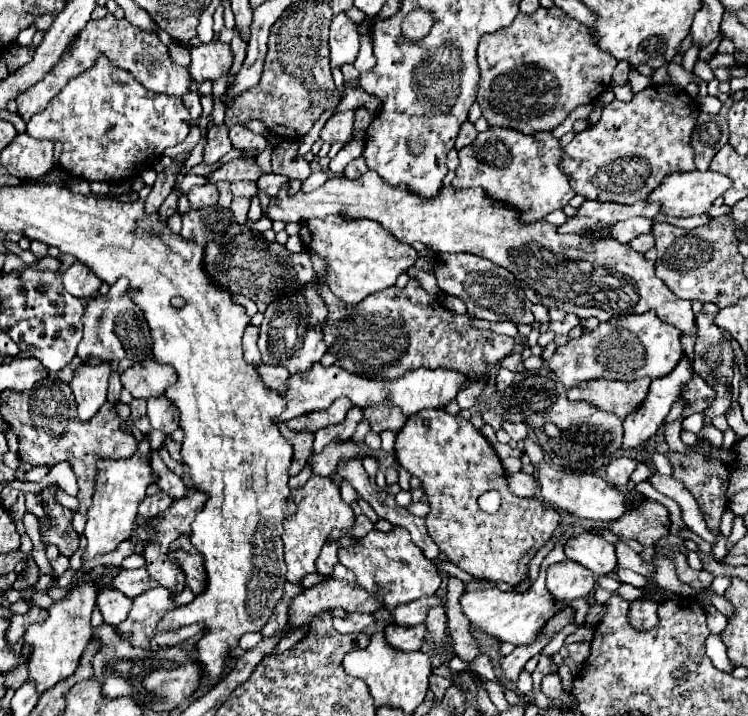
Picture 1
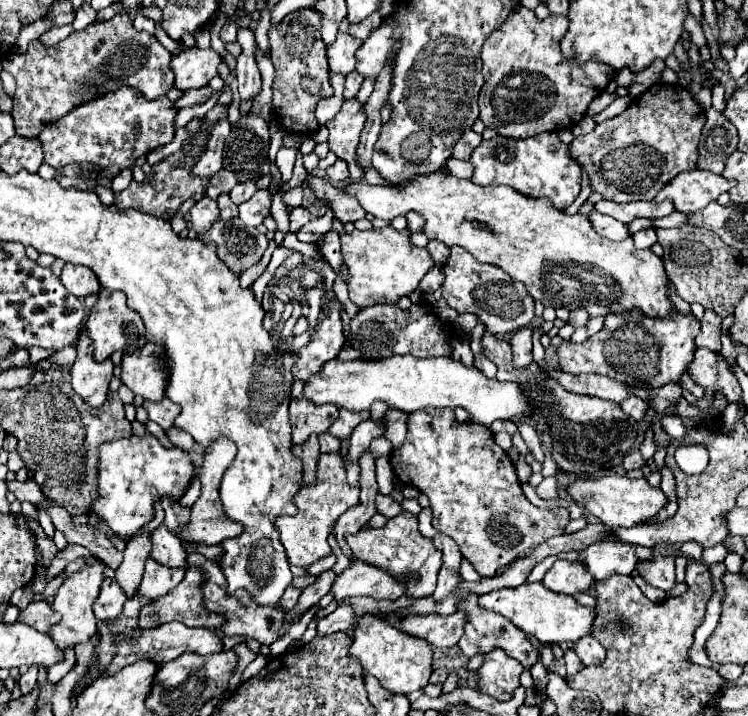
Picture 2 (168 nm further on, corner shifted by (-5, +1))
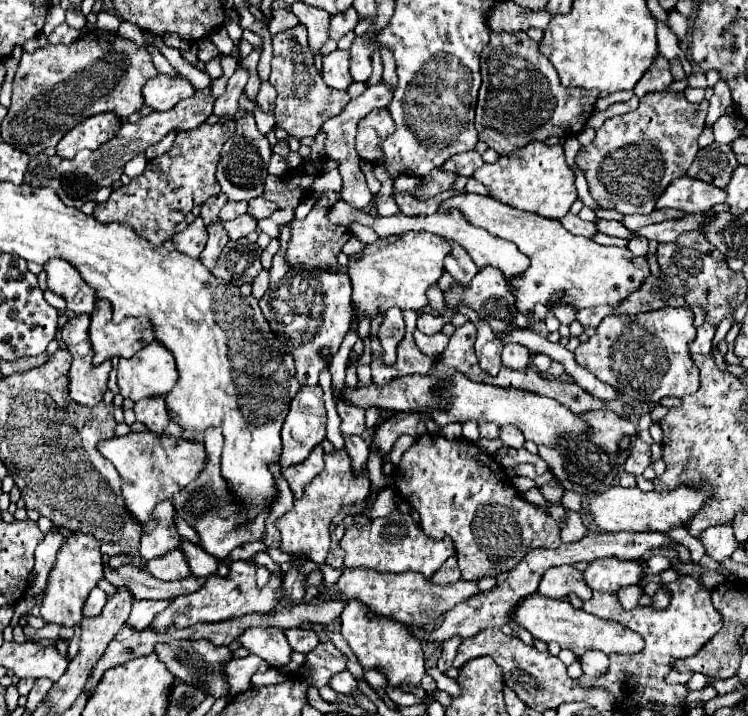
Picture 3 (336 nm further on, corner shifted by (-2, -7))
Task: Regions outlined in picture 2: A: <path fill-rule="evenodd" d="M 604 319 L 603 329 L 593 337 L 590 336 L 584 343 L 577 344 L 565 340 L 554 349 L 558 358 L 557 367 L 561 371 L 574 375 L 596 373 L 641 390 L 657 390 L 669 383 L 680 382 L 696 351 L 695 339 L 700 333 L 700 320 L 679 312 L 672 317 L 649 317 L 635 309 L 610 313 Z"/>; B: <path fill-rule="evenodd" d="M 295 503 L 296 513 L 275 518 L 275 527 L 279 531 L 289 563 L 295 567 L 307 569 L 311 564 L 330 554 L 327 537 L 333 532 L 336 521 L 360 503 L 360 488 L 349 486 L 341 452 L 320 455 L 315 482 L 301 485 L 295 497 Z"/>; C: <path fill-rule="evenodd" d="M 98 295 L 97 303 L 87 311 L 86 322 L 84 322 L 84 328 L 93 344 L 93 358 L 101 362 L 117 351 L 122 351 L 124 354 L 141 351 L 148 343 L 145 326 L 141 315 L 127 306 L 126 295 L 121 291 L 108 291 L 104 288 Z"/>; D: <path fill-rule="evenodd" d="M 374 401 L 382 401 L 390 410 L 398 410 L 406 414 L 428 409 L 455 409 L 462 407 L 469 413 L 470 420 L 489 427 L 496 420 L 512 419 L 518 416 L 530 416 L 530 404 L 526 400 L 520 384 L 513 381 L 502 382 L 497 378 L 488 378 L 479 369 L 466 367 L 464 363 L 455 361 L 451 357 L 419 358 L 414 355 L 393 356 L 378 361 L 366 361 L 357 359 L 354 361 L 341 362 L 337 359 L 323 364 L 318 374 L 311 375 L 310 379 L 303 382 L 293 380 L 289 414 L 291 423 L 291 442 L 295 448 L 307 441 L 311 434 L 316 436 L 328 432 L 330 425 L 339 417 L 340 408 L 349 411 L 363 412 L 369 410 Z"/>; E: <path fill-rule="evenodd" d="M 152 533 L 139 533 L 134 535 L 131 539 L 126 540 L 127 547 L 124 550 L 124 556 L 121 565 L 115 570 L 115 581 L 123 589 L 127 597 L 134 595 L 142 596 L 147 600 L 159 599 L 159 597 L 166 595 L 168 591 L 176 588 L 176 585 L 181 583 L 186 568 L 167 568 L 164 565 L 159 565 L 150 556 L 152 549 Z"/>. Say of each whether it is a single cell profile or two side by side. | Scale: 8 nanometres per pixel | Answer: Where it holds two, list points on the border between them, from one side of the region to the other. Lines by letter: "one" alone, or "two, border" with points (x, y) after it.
A: one
B: one
C: one
D: two, border (304, 382), (301, 392), (307, 399), (316, 405), (331, 403), (339, 408)
E: two, border (150, 556), (144, 562), (144, 569), (135, 590), (136, 593)

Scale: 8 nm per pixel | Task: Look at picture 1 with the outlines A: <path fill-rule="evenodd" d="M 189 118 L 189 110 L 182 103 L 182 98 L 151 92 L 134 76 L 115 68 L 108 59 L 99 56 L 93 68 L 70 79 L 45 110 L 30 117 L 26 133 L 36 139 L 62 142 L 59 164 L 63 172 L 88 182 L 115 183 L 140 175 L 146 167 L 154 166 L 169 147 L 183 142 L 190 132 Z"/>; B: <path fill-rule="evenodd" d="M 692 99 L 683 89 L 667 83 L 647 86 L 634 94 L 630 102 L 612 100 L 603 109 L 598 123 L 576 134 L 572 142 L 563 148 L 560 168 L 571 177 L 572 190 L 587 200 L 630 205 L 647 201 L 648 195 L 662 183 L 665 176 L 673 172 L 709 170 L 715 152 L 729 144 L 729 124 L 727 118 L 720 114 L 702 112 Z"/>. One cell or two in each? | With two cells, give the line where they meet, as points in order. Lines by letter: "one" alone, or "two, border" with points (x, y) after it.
A: one
B: two, border (701, 111), (696, 117), (690, 137), (694, 165), (697, 169)

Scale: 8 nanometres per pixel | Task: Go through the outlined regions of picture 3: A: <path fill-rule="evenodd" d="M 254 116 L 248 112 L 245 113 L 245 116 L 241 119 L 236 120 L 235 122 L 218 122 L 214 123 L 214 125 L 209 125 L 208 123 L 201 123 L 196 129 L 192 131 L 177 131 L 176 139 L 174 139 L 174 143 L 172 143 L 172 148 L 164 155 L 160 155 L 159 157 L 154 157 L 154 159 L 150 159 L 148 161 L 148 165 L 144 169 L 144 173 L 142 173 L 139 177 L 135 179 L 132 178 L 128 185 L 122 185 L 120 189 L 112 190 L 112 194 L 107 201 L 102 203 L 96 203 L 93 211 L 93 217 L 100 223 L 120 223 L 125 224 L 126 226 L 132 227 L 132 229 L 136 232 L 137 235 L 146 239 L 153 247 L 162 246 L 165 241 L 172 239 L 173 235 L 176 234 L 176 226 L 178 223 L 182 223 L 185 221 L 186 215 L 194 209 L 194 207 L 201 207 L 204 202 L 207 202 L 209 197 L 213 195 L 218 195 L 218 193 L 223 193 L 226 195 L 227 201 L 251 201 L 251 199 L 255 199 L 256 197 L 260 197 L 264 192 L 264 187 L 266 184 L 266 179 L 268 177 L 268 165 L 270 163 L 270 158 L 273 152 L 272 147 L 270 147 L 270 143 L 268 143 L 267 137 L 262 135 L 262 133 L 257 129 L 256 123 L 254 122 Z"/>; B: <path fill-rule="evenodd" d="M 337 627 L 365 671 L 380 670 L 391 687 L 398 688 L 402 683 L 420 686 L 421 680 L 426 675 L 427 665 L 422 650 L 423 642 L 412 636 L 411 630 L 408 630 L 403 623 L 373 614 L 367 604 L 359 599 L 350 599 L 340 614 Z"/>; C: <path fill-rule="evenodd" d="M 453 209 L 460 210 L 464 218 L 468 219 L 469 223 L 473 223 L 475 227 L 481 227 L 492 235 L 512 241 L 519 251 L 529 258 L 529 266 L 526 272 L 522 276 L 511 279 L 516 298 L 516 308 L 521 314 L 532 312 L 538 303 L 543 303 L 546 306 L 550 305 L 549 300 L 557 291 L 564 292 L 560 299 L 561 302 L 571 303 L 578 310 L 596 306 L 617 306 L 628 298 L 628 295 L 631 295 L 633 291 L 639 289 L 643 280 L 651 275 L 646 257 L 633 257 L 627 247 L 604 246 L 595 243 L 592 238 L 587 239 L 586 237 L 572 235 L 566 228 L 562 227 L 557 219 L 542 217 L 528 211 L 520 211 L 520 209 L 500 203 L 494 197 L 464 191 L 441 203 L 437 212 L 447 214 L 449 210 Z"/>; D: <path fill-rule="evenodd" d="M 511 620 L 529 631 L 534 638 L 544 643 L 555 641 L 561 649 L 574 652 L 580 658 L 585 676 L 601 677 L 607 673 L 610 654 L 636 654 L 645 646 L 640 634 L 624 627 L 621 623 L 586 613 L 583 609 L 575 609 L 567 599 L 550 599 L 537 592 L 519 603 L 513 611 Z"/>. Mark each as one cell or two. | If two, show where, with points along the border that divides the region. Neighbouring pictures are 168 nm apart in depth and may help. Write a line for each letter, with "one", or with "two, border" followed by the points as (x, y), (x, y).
A: two, border (235, 122), (232, 134), (222, 145), (215, 168), (215, 179), (221, 191)
B: one
C: one
D: two, border (608, 655), (600, 650), (592, 649), (584, 652), (579, 657)

